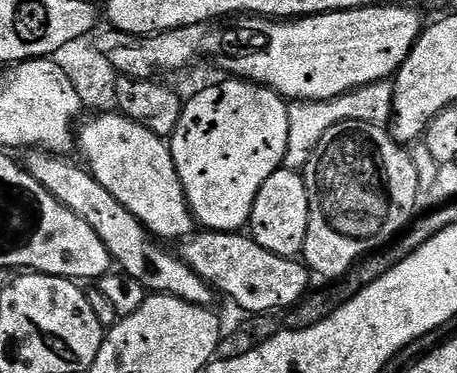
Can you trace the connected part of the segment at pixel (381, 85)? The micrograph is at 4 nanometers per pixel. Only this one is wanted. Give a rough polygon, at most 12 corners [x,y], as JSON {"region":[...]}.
{"region":[[379,82],[334,100],[289,105],[291,170],[344,122],[391,123],[394,86]]}

